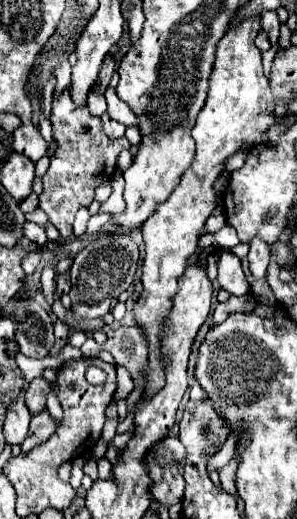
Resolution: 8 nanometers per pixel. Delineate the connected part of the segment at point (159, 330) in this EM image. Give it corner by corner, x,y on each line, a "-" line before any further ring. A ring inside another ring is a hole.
250,17
250,19
244,19
236,29
228,29
226,35
220,39
220,45
216,49
216,65
214,65
214,71
212,71
212,77
210,77
208,99
206,99
206,103
204,103
204,107
202,107
202,111
196,119
196,125
192,127
192,139
196,141
194,161
182,173
180,183
168,195
168,199
164,203
160,203
156,213
152,217
148,217
148,221
144,221
144,225
142,225
142,235
144,235
144,243
146,243
146,257
142,261
142,285
144,285
144,289
138,297
138,301
134,303
134,321
142,329
142,335
148,343
148,365
142,371
142,379
144,379
142,401
152,399
164,387
166,359
162,355
162,333
164,333
164,325
168,321
168,313
172,311
174,295
178,293
178,277
184,275
190,255
194,255
198,251
198,239
204,231
204,225
206,225
208,217
220,205
220,193
214,189
214,183
220,179
226,159
230,155
238,153
244,143
260,145
262,143
262,133
276,119
274,117
272,89
270,89
270,83
268,83
268,79
264,77
264,71
262,71
260,51
254,45
254,37
256,37
258,29
260,29
258,17

